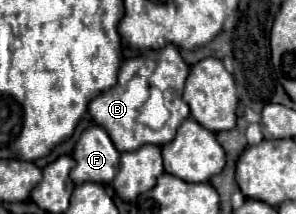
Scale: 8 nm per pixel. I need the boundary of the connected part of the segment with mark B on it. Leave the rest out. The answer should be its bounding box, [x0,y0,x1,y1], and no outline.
[88,45,190,151]

